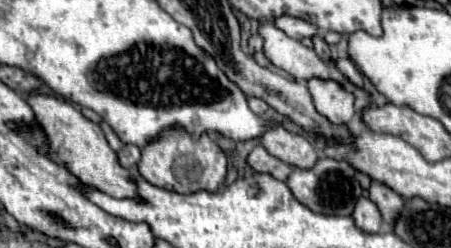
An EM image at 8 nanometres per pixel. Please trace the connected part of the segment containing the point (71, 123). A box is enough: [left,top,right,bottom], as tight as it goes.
[27,94,139,200]

